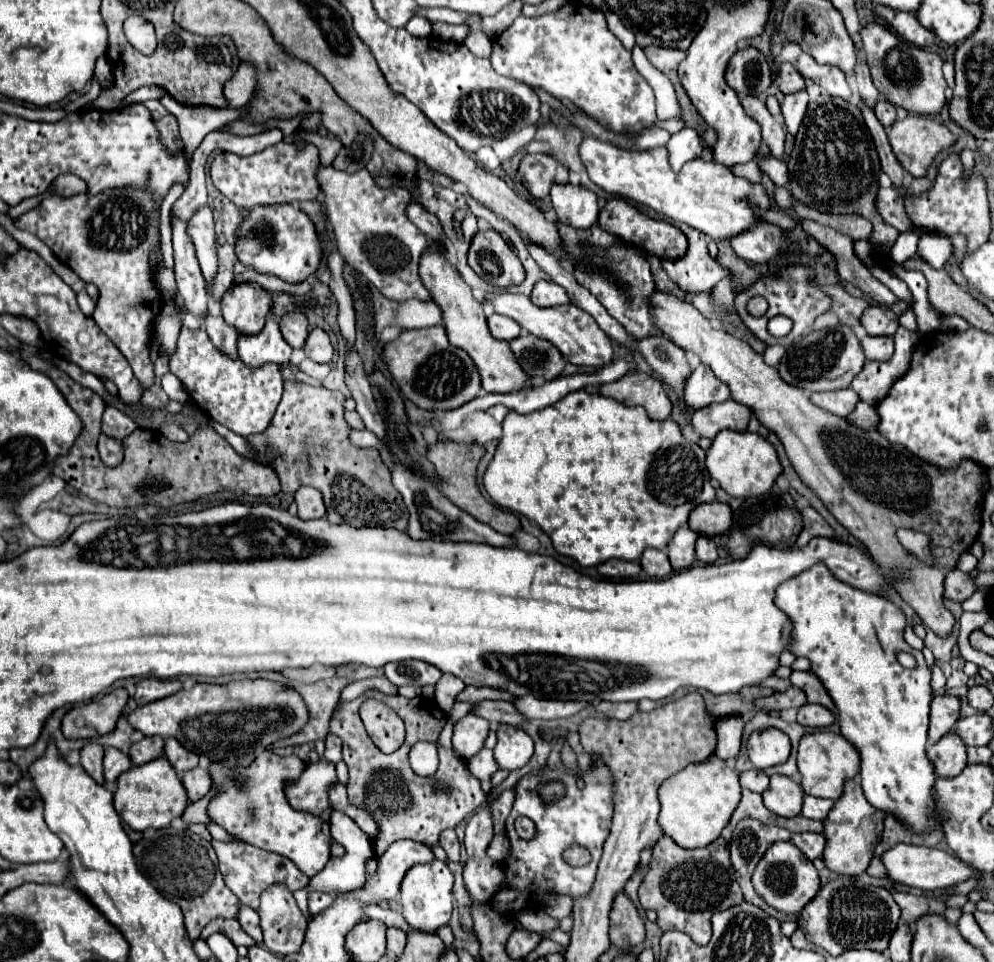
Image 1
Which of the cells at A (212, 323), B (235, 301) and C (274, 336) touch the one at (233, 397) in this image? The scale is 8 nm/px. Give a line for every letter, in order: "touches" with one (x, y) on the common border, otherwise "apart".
A: touches (215, 345)
B: apart
C: touches (258, 365)

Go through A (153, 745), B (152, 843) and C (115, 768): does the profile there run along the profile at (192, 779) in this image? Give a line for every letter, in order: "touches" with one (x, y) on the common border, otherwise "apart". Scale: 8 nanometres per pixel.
A: apart
B: apart
C: apart

